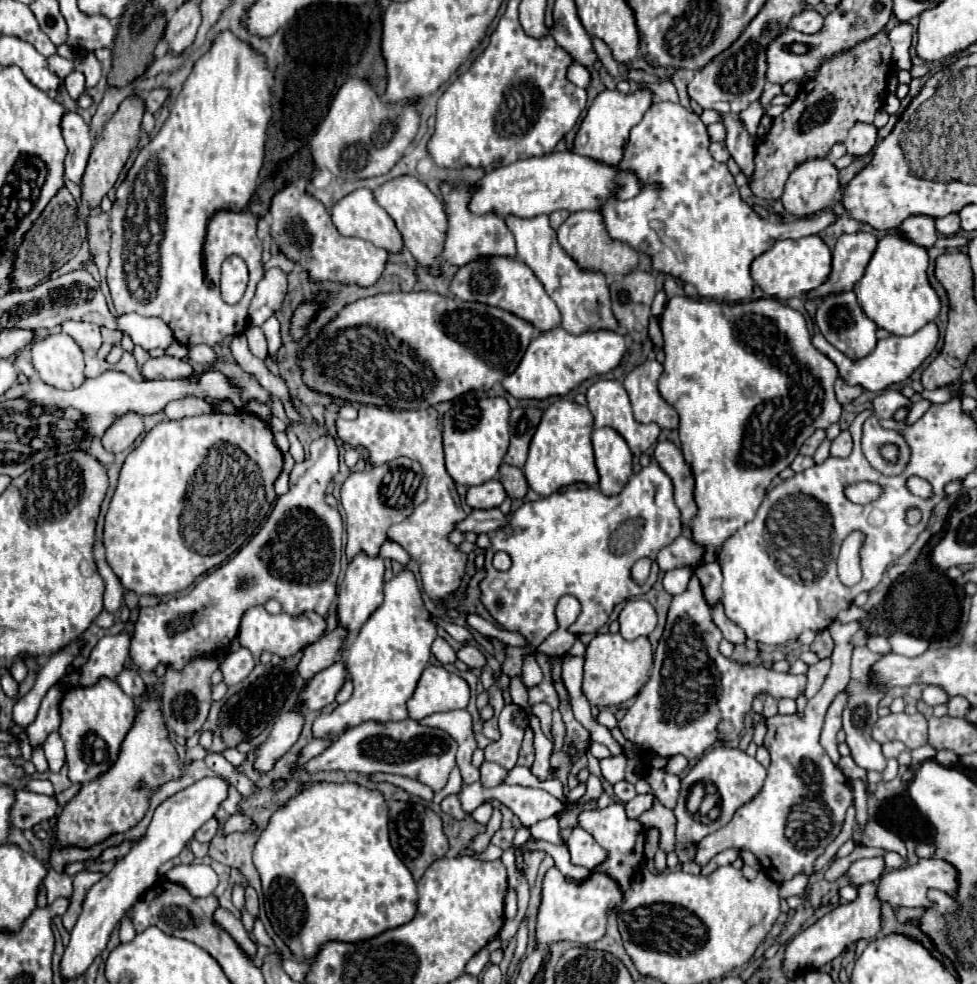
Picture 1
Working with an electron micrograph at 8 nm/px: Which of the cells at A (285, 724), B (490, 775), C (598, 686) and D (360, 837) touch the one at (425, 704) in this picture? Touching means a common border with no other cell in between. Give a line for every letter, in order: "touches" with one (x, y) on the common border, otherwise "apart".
A: apart
B: apart
C: apart
D: apart

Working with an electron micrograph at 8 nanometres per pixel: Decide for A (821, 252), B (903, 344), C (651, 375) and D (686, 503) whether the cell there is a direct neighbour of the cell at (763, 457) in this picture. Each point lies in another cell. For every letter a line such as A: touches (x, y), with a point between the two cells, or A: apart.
A: touches (774, 297)
B: touches (825, 355)
C: touches (664, 398)
D: touches (693, 483)

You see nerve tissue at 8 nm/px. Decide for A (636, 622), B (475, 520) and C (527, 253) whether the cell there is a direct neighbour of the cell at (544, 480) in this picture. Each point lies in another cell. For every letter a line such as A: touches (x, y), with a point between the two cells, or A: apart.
A: apart
B: apart
C: apart

